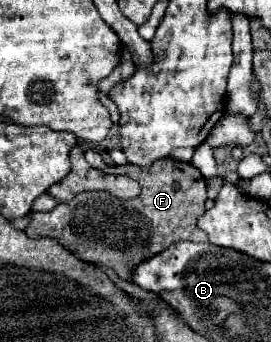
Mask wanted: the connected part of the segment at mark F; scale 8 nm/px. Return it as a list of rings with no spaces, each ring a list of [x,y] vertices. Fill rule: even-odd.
[[[95,149],[85,151],[87,161],[115,175],[127,175],[141,183],[143,191],[135,199],[117,199],[109,193],[79,193],[67,203],[59,203],[47,213],[33,213],[25,233],[27,237],[51,237],[65,249],[75,253],[87,263],[99,263],[117,271],[121,279],[129,281],[129,271],[141,261],[161,253],[175,241],[207,241],[207,235],[197,227],[197,219],[205,213],[207,189],[205,179],[191,163],[183,163],[171,157],[155,161],[151,167],[137,165],[107,165]]]

